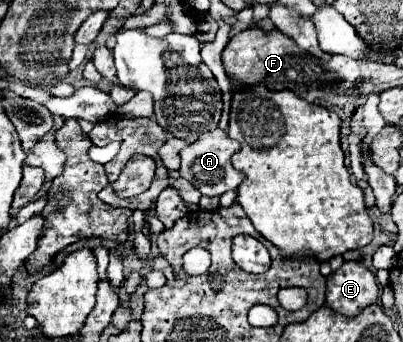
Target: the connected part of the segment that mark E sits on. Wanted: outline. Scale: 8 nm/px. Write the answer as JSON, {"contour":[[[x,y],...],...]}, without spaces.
{"contour":[[[345,262],[327,278],[325,306],[343,316],[357,316],[365,306],[371,306],[377,300],[377,280],[363,262]]]}

